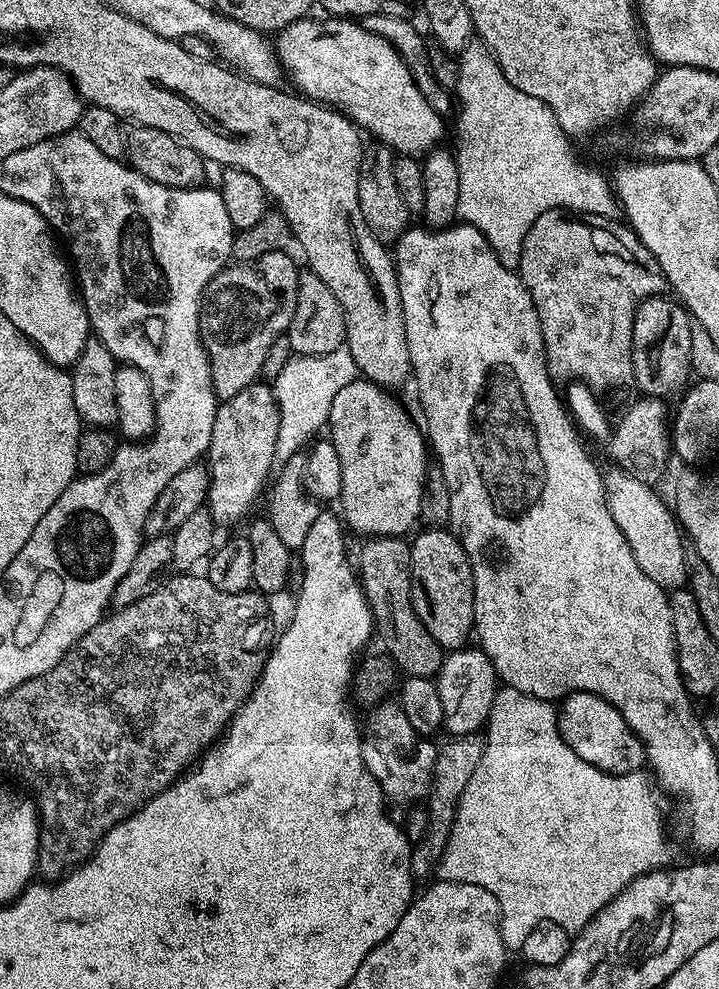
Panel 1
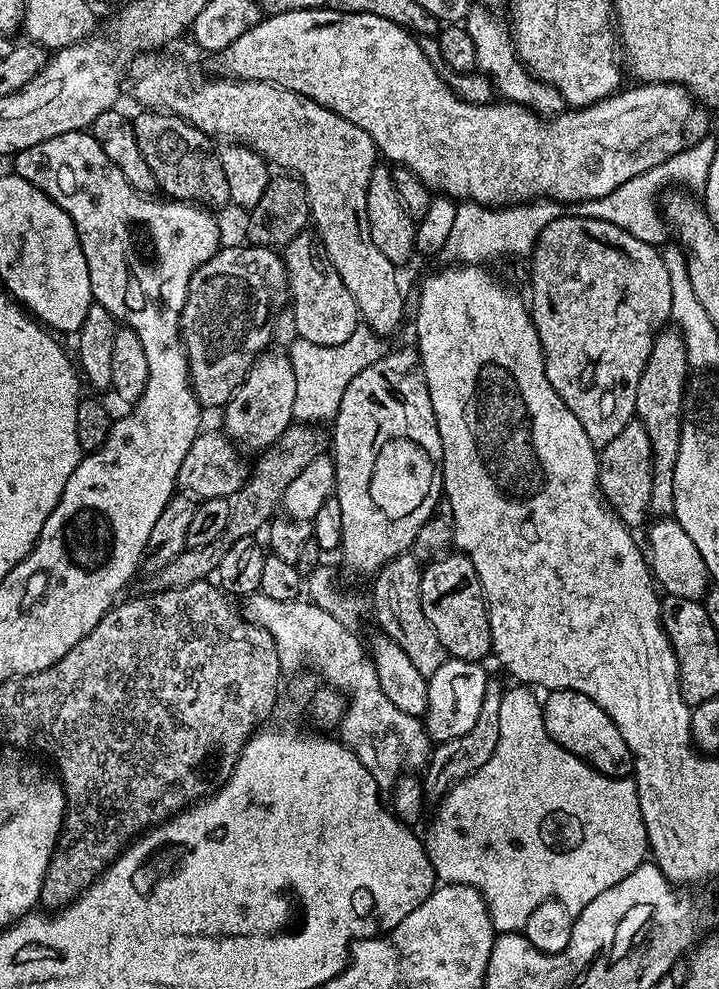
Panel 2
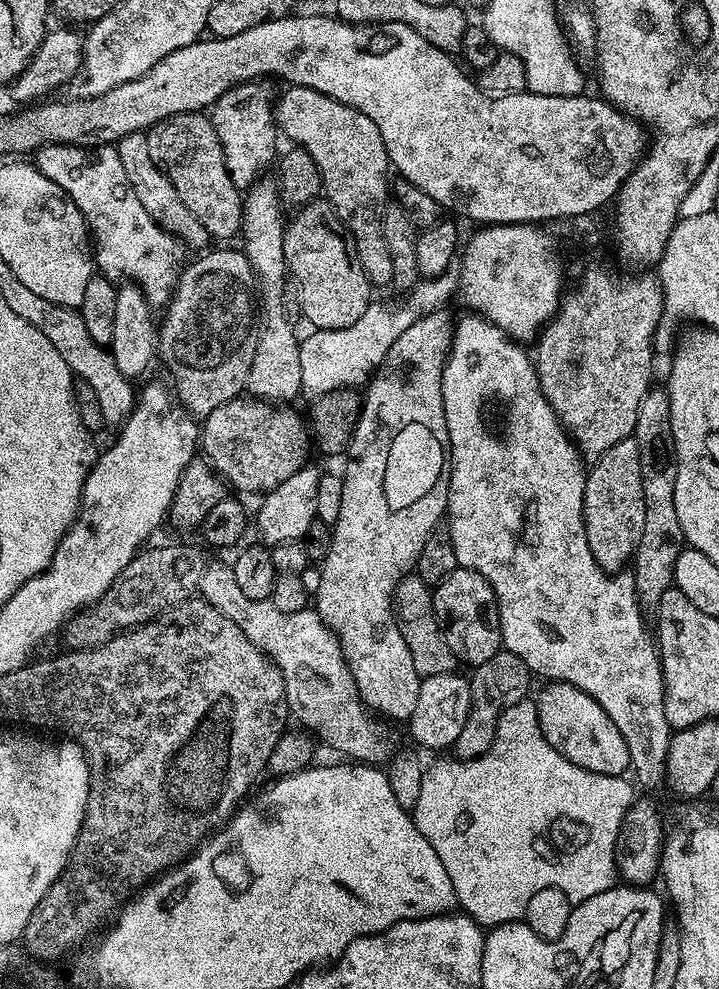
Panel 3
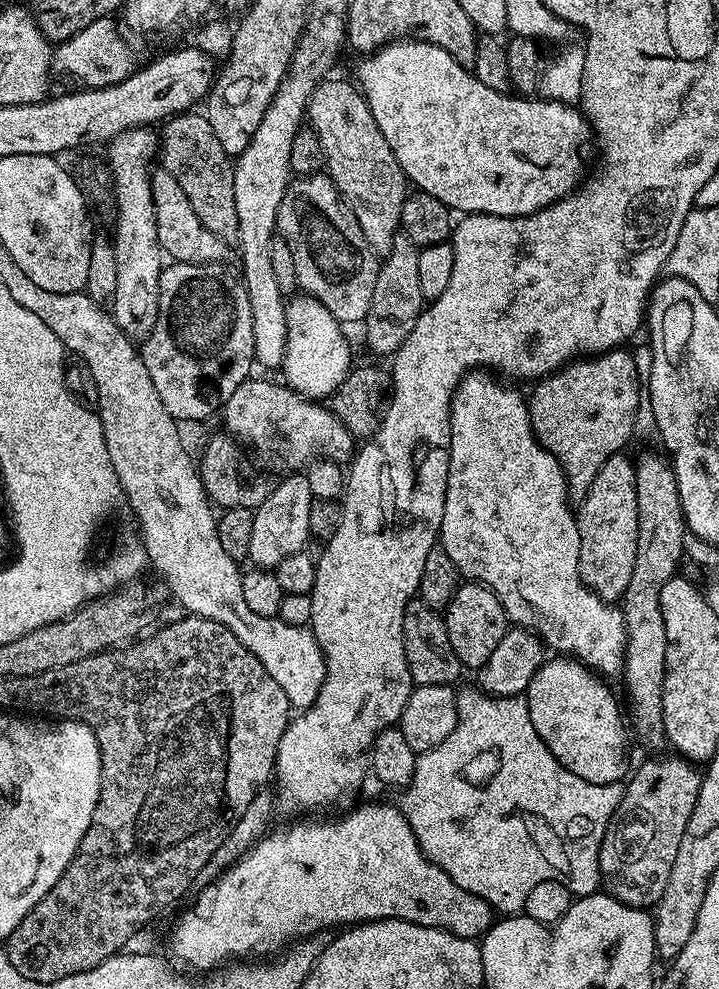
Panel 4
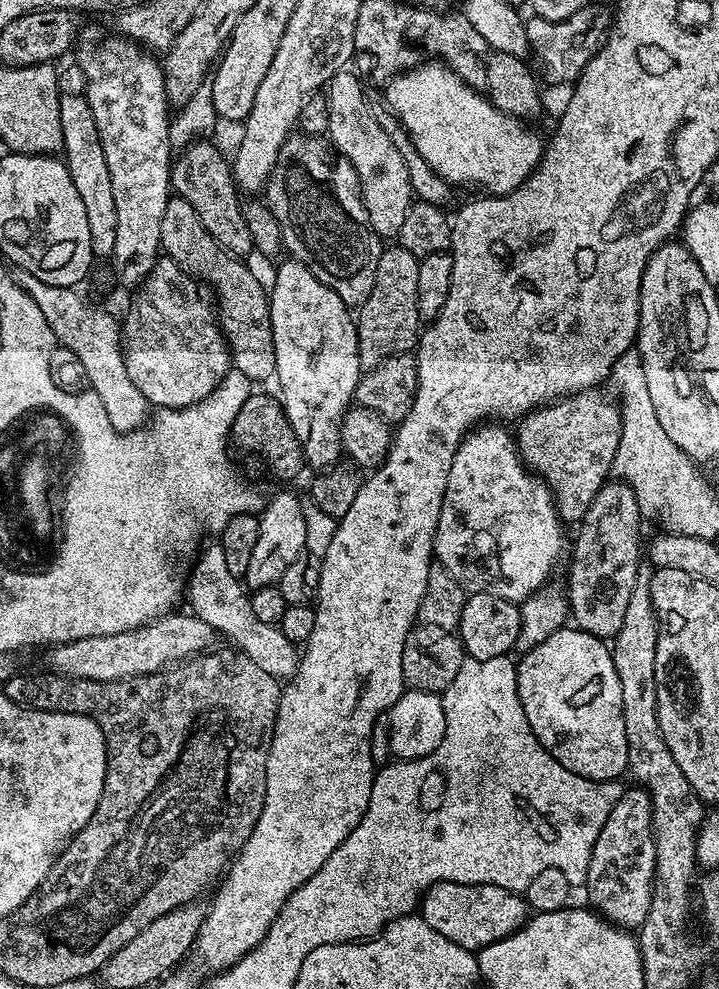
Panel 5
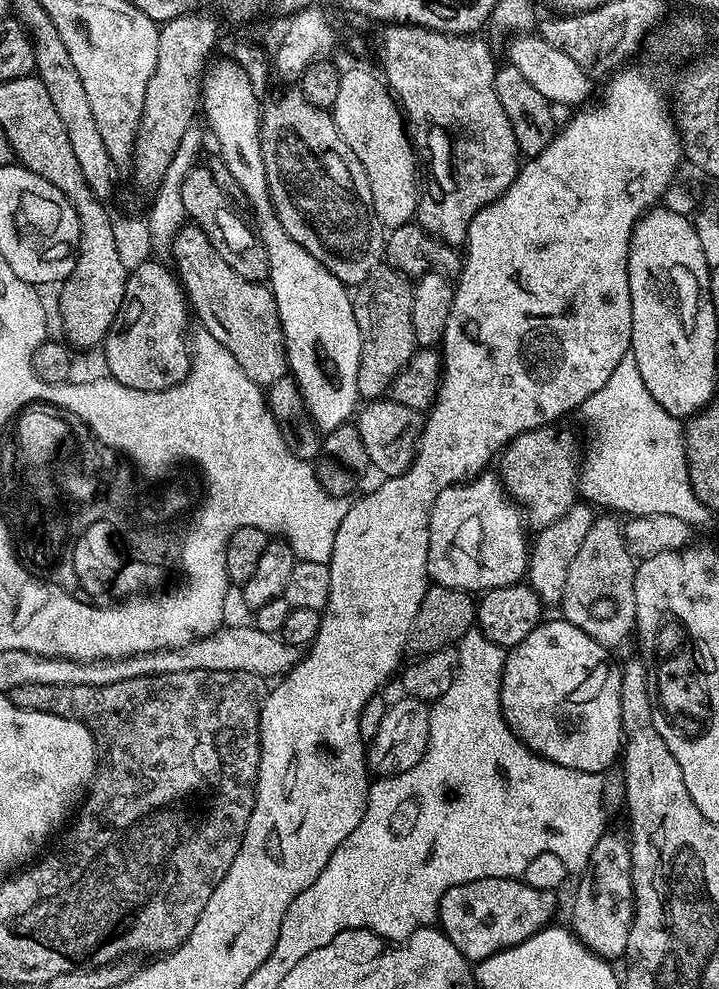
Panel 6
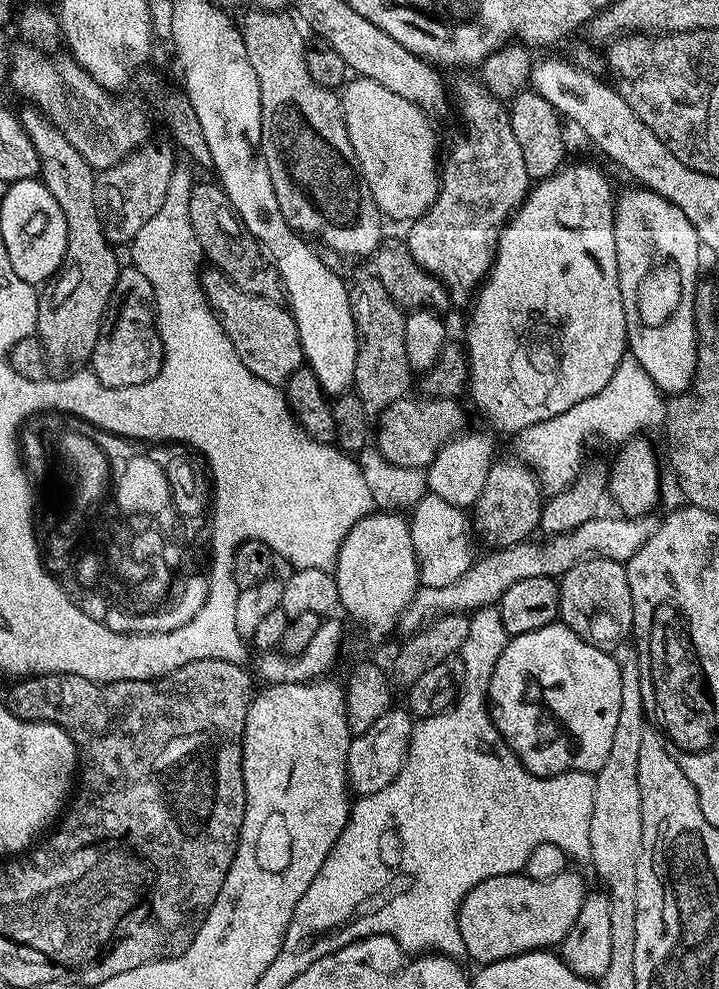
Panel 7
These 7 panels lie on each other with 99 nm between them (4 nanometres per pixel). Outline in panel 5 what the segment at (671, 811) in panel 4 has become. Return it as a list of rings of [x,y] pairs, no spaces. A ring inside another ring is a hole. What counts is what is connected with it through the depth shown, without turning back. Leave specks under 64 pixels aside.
[[[639,786],[625,787],[622,798],[614,802],[598,842],[590,854],[587,903],[599,912],[607,923],[620,930],[638,930],[650,914],[652,883],[656,877],[656,847],[652,833],[652,803],[647,792]]]

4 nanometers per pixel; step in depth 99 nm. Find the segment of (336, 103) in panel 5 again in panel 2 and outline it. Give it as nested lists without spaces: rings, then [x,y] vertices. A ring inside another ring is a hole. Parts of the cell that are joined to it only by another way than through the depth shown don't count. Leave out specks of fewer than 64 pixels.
[[[164,60],[161,64],[156,64],[153,68],[148,68],[136,80],[136,100],[148,110],[163,110],[174,116],[181,116],[183,120],[188,120],[195,126],[199,132],[204,132],[207,136],[219,138],[221,136],[224,142],[235,142],[238,144],[246,144],[253,148],[259,156],[263,156],[269,165],[278,167],[288,174],[295,174],[300,183],[304,185],[306,194],[308,195],[308,210],[310,213],[311,223],[316,224],[315,235],[320,235],[319,243],[322,245],[323,255],[328,255],[327,263],[332,263],[331,271],[336,277],[344,283],[346,290],[350,290],[350,294],[354,294],[354,302],[360,311],[360,319],[371,331],[375,332],[381,338],[388,338],[388,335],[399,326],[404,320],[404,296],[400,293],[400,286],[396,282],[397,265],[391,264],[386,258],[386,254],[382,254],[374,242],[368,237],[368,219],[366,218],[366,190],[370,186],[370,174],[376,169],[378,163],[378,153],[376,144],[370,138],[370,134],[366,134],[366,130],[362,130],[362,126],[354,126],[354,122],[346,122],[346,118],[342,118],[338,114],[334,114],[330,110],[326,110],[326,106],[318,106],[318,102],[314,102],[305,96],[294,94],[285,88],[279,88],[277,84],[267,84],[266,82],[254,82],[253,80],[233,80],[231,78],[219,78],[220,80],[203,80],[200,76],[195,76],[190,69],[184,64],[179,64],[176,60]]]

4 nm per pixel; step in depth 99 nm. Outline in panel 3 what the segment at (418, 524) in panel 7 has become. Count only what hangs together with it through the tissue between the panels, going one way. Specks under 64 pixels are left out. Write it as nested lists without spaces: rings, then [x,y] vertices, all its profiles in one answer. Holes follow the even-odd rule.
[[[467,314],[454,324],[452,333],[452,349],[448,352],[448,360],[444,363],[442,370],[442,406],[446,410],[446,430],[448,431],[448,459],[450,461],[446,469],[446,483],[448,485],[448,511],[446,513],[446,535],[452,541],[454,546],[454,554],[456,555],[456,563],[461,568],[469,568],[478,574],[482,574],[482,578],[486,578],[486,582],[490,582],[490,586],[496,595],[498,602],[498,614],[500,615],[500,639],[502,641],[503,651],[514,654],[518,658],[522,658],[522,662],[527,666],[529,673],[545,676],[543,679],[548,682],[559,682],[569,684],[570,686],[578,686],[578,690],[582,690],[586,694],[590,694],[590,698],[594,698],[594,702],[598,702],[598,706],[602,706],[602,710],[606,710],[606,714],[610,714],[610,722],[614,722],[614,726],[618,726],[618,730],[622,730],[622,738],[626,738],[626,750],[630,750],[630,762],[632,763],[631,771],[636,772],[635,779],[645,784],[648,788],[656,788],[666,780],[666,769],[664,763],[668,757],[668,747],[672,741],[673,729],[668,727],[666,714],[664,713],[664,668],[660,665],[660,654],[658,651],[657,641],[654,639],[653,633],[644,625],[645,609],[640,603],[636,587],[634,586],[634,578],[631,571],[625,570],[612,575],[603,572],[598,566],[598,562],[594,562],[594,554],[590,554],[590,542],[586,542],[586,526],[584,525],[584,477],[586,475],[586,464],[580,455],[579,448],[572,442],[571,436],[565,428],[560,425],[560,419],[554,414],[554,410],[540,389],[538,382],[538,374],[536,373],[536,365],[533,357],[523,352],[521,345],[513,340],[511,336],[506,335],[497,324],[492,324],[489,320],[484,319],[479,314]]]

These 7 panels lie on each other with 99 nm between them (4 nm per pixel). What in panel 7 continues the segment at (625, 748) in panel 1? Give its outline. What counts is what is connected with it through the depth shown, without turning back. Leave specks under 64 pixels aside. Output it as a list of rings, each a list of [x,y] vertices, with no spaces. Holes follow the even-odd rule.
[[[553,622],[538,630],[530,630],[530,634],[513,636],[502,650],[502,658],[494,666],[492,681],[488,687],[488,702],[492,714],[492,724],[500,732],[501,738],[510,746],[510,750],[522,762],[522,766],[535,776],[557,776],[563,772],[590,772],[595,774],[610,758],[610,745],[614,743],[614,726],[618,726],[618,710],[622,710],[622,678],[620,668],[615,659],[605,649],[596,648],[586,642],[574,630],[570,630],[562,622]]]

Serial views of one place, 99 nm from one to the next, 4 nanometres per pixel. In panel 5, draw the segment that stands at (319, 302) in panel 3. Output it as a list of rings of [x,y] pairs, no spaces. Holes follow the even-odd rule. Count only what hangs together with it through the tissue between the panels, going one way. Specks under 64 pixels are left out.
[[[293,134],[288,137],[278,154],[278,162],[270,174],[267,191],[280,192],[280,204],[271,205],[274,218],[282,230],[284,248],[293,260],[302,262],[322,286],[330,286],[338,298],[349,306],[359,306],[374,286],[374,274],[378,270],[378,258],[382,251],[382,238],[372,228],[364,205],[364,191],[352,163],[331,147],[324,136]]]

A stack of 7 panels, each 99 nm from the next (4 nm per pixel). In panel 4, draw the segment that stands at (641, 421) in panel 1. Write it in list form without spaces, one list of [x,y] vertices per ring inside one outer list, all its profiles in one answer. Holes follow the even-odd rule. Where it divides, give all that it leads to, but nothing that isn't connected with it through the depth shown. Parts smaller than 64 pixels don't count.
[[[617,454],[602,462],[602,470],[598,470],[586,498],[579,501],[575,513],[580,539],[580,577],[594,595],[609,602],[619,601],[623,597],[630,582],[630,573],[634,570],[634,554],[638,554],[636,466],[626,457]]]

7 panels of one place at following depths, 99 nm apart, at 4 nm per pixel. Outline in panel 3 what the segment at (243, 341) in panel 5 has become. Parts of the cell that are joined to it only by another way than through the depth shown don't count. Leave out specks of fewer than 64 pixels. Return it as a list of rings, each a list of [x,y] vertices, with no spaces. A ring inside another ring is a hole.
[[[144,132],[126,134],[122,139],[116,141],[114,147],[123,168],[126,169],[130,190],[134,190],[138,202],[142,202],[142,210],[146,210],[146,214],[150,214],[150,218],[154,218],[154,222],[158,226],[162,226],[162,230],[175,236],[189,249],[207,249],[208,243],[210,243],[208,232],[202,226],[202,222],[198,222],[198,218],[194,218],[194,214],[190,214],[186,202],[182,202],[182,194],[178,194],[178,190],[174,190],[174,182],[170,182],[168,175],[158,166],[154,166],[154,158],[150,158],[150,142],[147,135]]]

